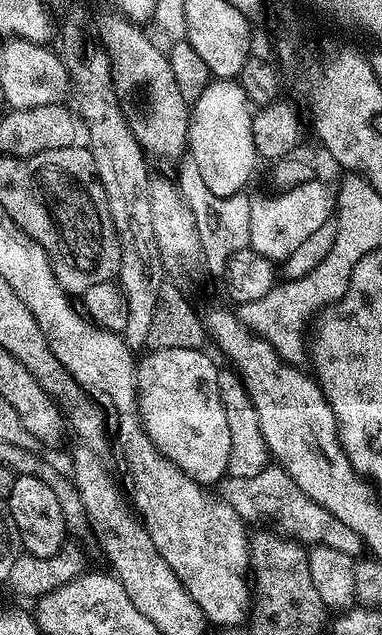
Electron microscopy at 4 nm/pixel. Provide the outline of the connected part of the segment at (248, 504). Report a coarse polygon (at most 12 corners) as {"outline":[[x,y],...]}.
{"outline":[[282,467],[236,482],[244,524],[352,557],[357,533],[308,499]]}

